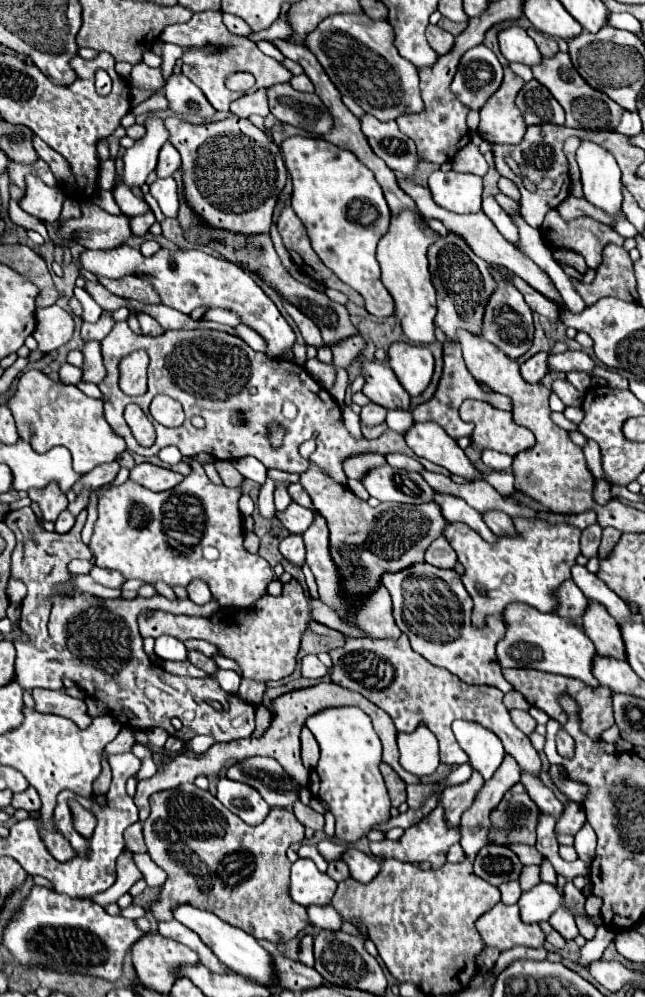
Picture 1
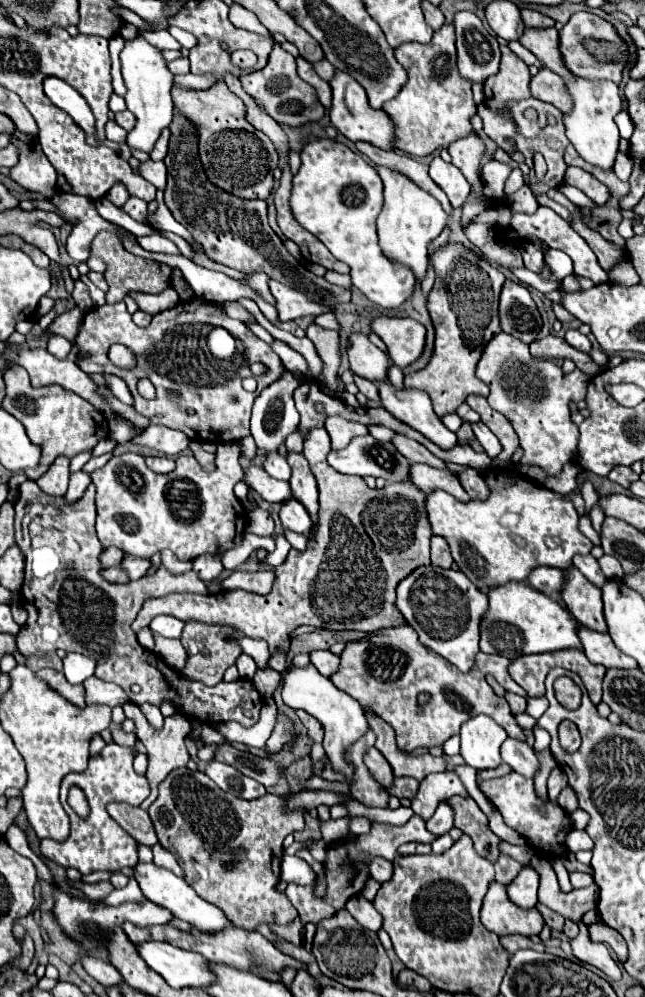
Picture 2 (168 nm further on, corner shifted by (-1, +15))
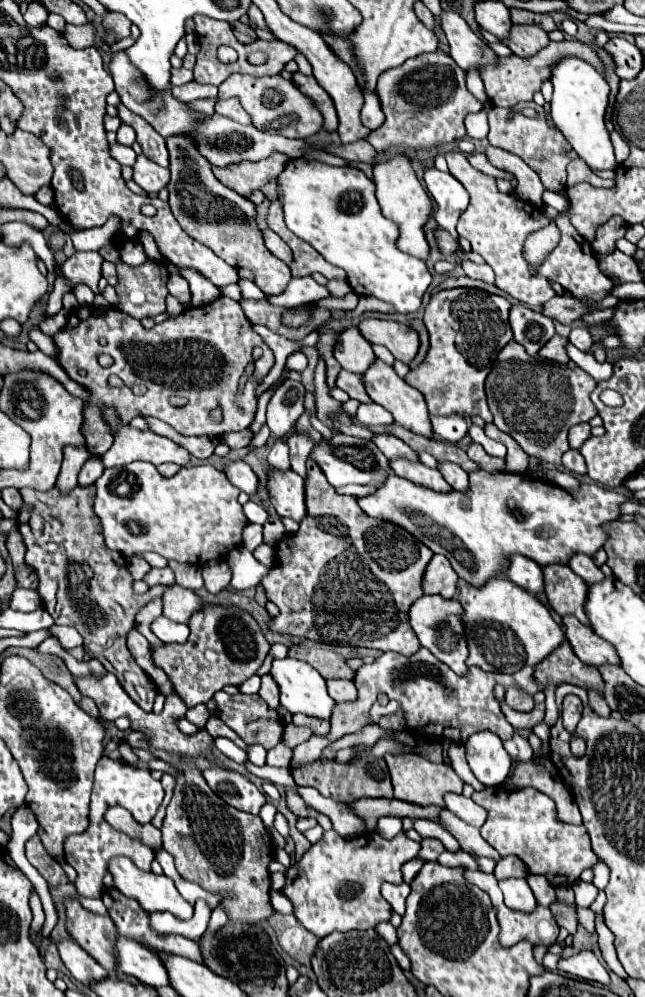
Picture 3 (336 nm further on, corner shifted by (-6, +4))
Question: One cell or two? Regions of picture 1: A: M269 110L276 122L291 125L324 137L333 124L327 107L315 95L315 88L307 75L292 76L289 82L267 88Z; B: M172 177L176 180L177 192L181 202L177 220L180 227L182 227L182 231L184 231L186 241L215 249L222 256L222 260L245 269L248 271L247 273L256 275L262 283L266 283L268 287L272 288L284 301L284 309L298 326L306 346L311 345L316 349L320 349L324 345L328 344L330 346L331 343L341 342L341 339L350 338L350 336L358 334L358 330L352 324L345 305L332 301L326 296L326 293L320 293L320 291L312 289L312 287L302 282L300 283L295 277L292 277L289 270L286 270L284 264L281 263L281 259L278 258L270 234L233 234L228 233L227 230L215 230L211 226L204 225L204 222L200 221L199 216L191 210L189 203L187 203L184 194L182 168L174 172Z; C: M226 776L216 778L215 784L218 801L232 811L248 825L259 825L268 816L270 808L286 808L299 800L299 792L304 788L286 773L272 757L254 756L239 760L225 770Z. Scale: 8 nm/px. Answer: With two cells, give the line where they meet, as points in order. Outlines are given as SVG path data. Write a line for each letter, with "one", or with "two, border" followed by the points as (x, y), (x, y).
A: two, border (289, 82), (297, 90), (314, 93)
B: two, border (284, 301), (300, 309), (319, 328), (322, 340), (326, 344)
C: two, border (225, 777), (245, 782), (271, 807)

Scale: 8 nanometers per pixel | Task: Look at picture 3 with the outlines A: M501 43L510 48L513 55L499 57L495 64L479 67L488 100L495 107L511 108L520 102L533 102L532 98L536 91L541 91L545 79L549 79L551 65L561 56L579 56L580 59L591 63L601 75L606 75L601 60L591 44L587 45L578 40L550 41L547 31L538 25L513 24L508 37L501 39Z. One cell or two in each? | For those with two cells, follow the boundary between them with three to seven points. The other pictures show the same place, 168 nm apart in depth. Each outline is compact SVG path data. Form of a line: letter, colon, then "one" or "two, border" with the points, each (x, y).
A: two, border (551, 41), (530, 55), (524, 57), (513, 54)

